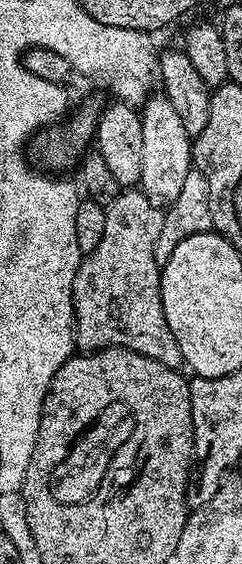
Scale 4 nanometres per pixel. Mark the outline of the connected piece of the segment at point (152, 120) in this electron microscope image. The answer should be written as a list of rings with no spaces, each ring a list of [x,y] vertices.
[[[151,96],[142,103],[141,117],[141,180],[139,186],[144,194],[156,203],[169,204],[181,193],[185,185],[185,176],[193,168],[191,147],[193,135],[185,132],[185,124],[181,124],[173,104],[165,96]]]

